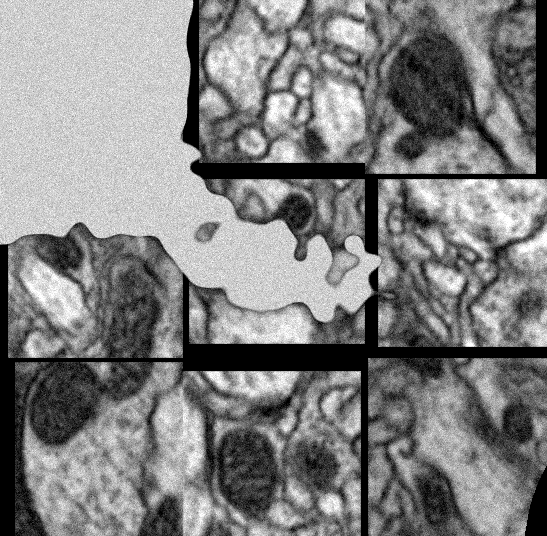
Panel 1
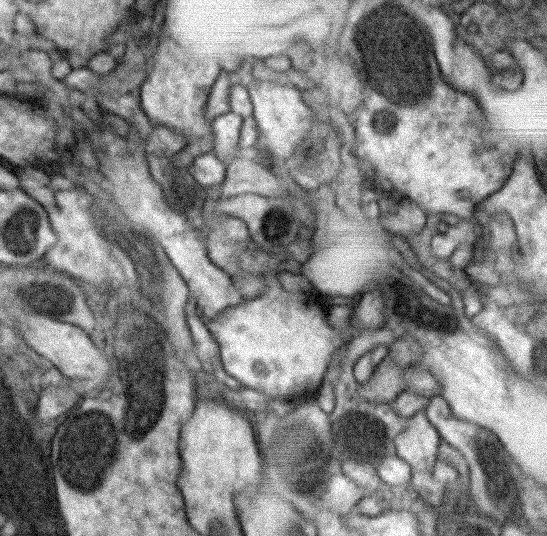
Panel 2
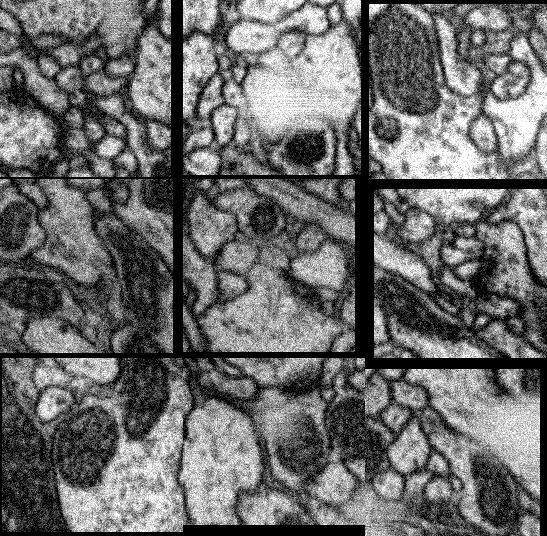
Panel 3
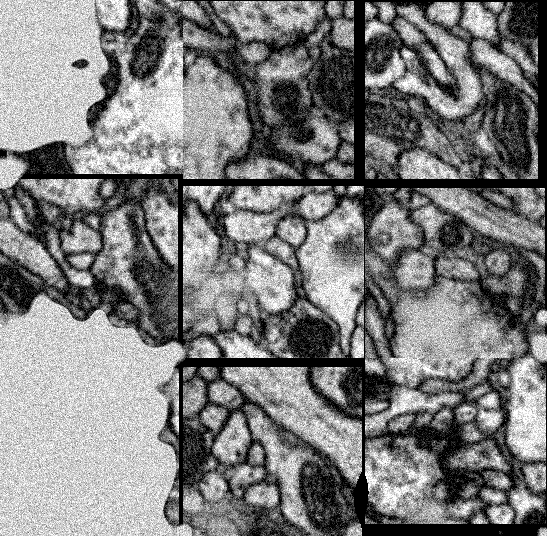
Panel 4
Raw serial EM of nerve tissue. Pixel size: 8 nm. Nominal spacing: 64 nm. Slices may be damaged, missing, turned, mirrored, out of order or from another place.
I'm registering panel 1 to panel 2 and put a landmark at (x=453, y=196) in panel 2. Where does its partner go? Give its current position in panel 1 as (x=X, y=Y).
(x=478, y=234)

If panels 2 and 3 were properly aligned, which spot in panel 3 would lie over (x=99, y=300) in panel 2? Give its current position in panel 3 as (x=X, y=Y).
(x=89, y=295)

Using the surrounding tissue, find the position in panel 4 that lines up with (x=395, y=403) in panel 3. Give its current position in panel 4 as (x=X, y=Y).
(x=217, y=401)

